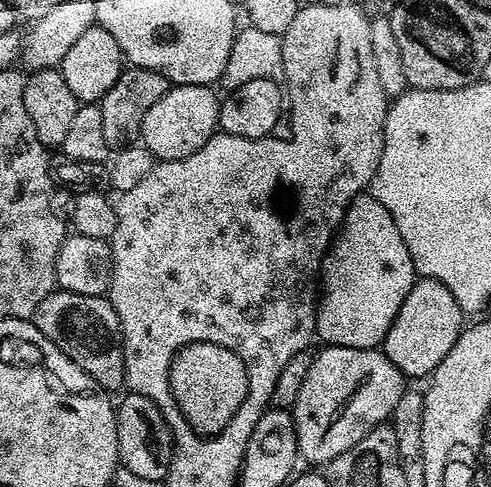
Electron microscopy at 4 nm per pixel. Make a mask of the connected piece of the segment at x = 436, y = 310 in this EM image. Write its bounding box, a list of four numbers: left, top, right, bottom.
[383,278,467,377]

